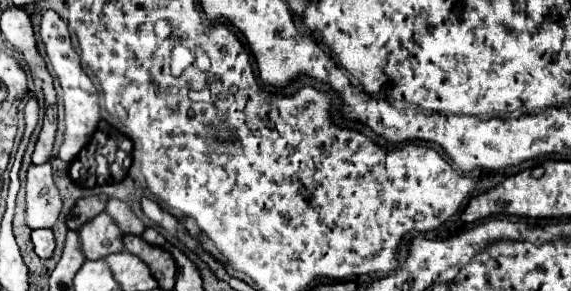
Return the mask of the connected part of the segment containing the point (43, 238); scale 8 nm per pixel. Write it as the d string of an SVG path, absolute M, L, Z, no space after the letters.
M35 229L31 233L31 239L33 239L33 245L35 245L35 253L41 259L49 259L53 255L55 237L53 237L53 231L51 229Z

